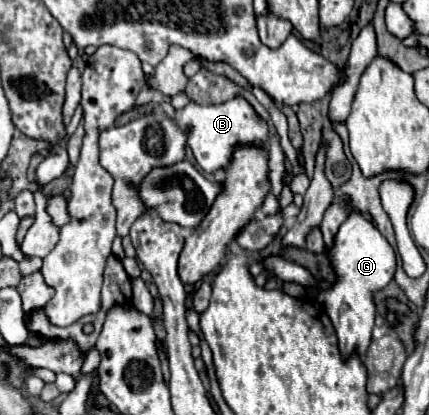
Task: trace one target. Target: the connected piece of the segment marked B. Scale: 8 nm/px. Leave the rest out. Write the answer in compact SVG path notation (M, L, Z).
M235 96L221 104L189 102L185 108L175 110L173 120L177 120L179 128L187 132L187 146L191 148L197 164L209 174L229 164L235 144L265 144L267 142L267 122L255 112L255 108L243 96Z

